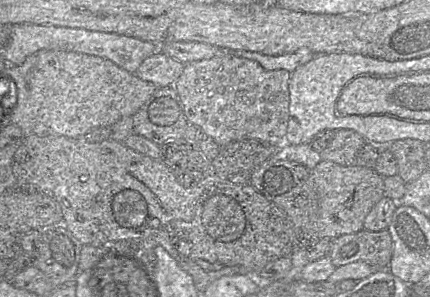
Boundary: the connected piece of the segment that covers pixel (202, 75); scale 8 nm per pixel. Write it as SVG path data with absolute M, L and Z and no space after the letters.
M225 54L185 64L173 86L188 122L198 125L220 147L246 139L281 144L289 119L290 74L287 70L266 70L256 61Z

